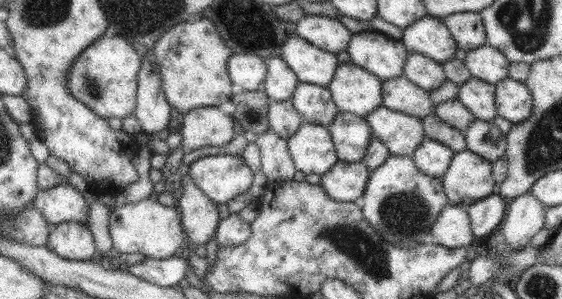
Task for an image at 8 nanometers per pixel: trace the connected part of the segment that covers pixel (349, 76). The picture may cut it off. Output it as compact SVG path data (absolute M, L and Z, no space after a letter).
M339 64L326 87L338 112L364 117L382 102L382 80L351 64Z

